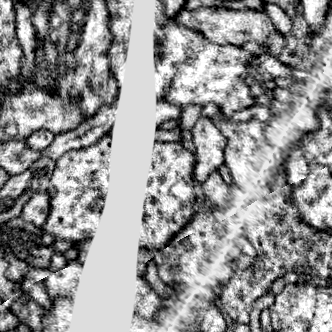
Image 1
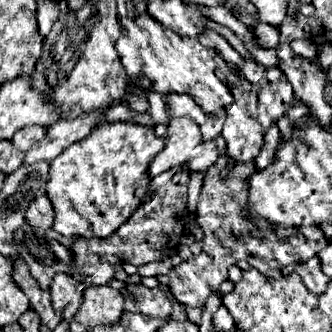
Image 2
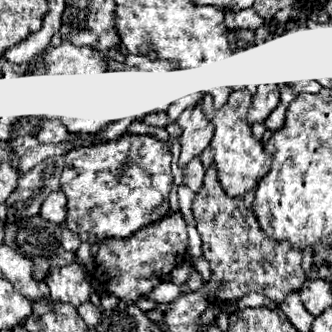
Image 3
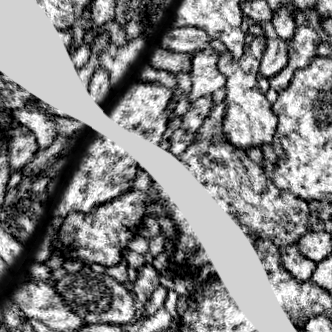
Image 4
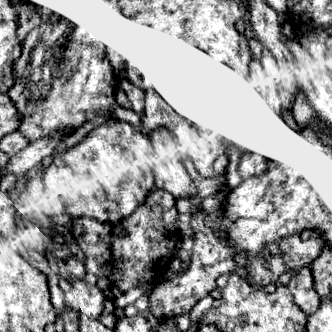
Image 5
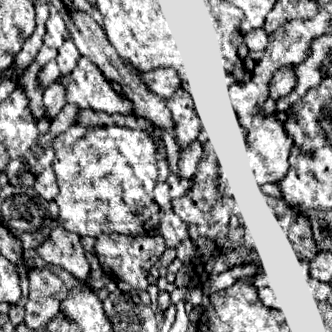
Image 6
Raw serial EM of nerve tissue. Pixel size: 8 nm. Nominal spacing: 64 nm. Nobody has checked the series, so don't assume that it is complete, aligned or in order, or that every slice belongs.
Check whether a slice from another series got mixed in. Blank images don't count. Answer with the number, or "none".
none

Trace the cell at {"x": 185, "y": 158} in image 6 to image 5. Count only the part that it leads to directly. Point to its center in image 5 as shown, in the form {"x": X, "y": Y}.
{"x": 176, "y": 179}

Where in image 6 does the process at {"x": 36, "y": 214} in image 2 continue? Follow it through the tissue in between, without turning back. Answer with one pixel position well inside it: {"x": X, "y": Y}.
{"x": 46, "y": 185}

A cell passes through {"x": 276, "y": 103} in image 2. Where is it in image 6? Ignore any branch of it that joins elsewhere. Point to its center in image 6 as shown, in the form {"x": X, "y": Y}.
{"x": 284, "y": 82}

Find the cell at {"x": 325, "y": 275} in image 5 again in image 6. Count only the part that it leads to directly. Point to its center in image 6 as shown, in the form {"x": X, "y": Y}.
{"x": 324, "y": 267}

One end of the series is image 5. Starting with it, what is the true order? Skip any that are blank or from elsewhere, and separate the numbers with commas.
5, 2, 1, 3, 4, 6

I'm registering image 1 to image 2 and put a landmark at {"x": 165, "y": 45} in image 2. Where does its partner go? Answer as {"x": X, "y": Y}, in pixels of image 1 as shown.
{"x": 192, "y": 56}

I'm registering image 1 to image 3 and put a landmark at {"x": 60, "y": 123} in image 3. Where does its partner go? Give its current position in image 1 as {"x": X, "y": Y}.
{"x": 53, "y": 125}

